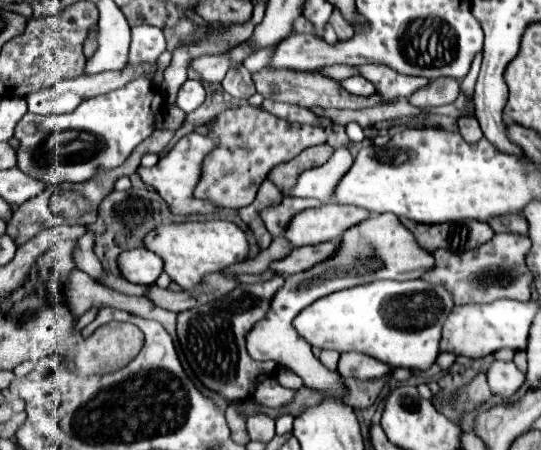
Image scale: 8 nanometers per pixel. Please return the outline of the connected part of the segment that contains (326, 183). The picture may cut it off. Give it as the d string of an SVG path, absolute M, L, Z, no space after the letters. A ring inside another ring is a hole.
M335 148L333 156L325 164L321 164L319 168L305 170L297 178L297 184L287 192L287 196L293 194L295 198L319 198L327 202L327 198L331 198L333 188L337 186L341 176L351 168L351 164L351 152L347 148Z

